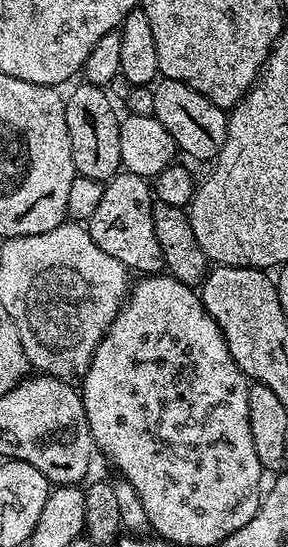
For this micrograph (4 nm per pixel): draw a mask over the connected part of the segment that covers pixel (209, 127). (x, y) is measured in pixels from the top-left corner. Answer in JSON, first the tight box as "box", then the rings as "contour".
{"box":[153,77,228,162],"contour":[[[160,77],[153,86],[153,117],[159,121],[173,136],[176,147],[183,150],[195,162],[209,161],[217,157],[221,148],[225,148],[227,135],[228,111],[222,110],[213,100],[201,96],[189,84],[181,84],[181,80],[169,80]]]}

